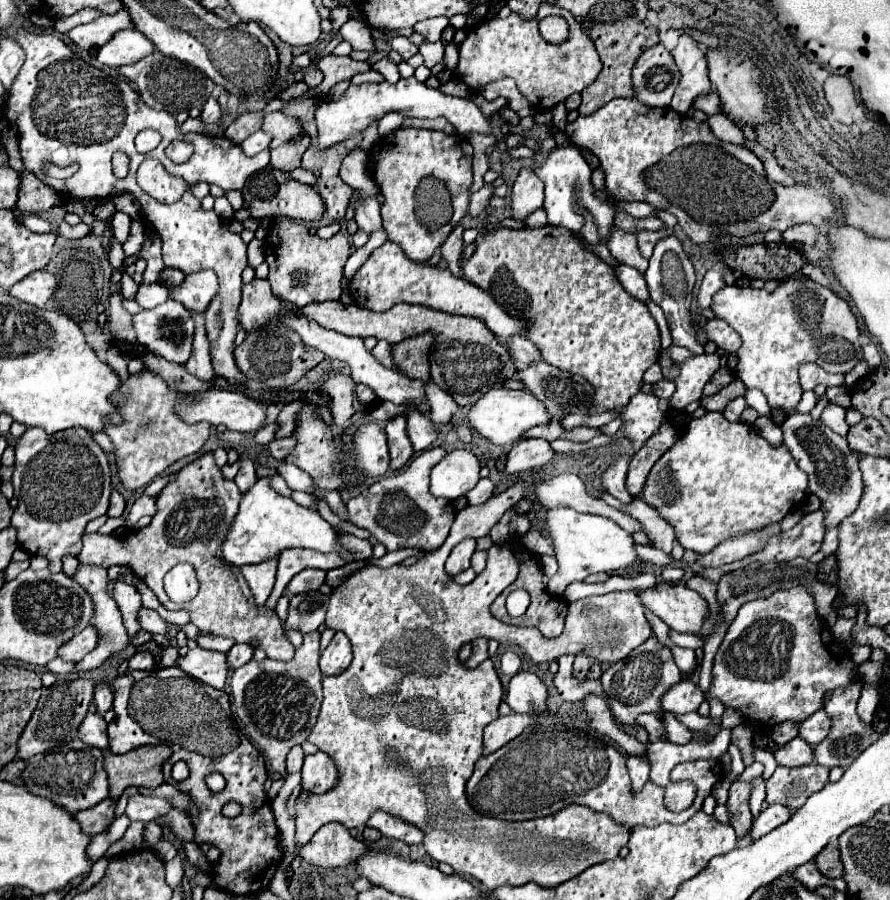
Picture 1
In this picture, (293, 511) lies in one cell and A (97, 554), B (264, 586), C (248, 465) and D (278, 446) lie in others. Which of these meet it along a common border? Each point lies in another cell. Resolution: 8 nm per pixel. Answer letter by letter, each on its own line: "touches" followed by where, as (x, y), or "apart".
A: touches (226, 534)
B: touches (257, 563)
C: touches (250, 488)
D: apart

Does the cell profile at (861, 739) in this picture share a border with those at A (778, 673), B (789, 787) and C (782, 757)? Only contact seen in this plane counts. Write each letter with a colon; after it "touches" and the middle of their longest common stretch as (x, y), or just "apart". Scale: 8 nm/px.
A: touches (845, 686)
B: touches (822, 764)
C: touches (813, 753)

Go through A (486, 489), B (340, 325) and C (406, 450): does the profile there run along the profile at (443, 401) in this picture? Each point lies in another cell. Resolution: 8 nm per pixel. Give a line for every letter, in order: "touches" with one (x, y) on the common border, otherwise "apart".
A: apart
B: touches (445, 392)
C: apart

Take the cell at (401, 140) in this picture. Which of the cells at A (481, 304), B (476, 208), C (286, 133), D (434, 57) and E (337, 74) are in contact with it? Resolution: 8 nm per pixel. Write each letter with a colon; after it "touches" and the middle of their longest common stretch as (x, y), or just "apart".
A: touches (404, 253)
B: touches (468, 203)
C: apart
D: apart
E: apart

